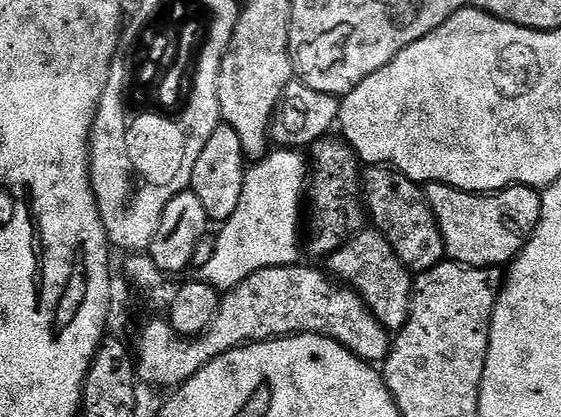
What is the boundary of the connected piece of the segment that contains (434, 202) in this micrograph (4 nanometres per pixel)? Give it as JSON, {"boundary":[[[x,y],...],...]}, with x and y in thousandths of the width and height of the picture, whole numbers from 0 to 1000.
{"boundary":[[[763,436],[758,463],[790,568],[795,616],[834,643],[897,643],[916,628],[964,518],[963,458],[943,446],[913,441],[902,456],[873,465],[838,465],[790,436]]]}

